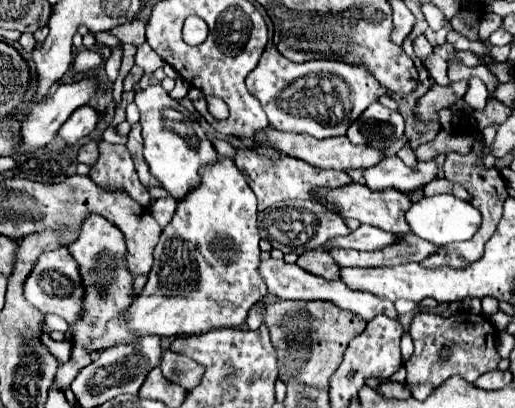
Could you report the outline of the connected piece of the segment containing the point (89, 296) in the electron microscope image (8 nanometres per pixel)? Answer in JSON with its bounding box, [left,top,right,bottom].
[55,214,135,390]

